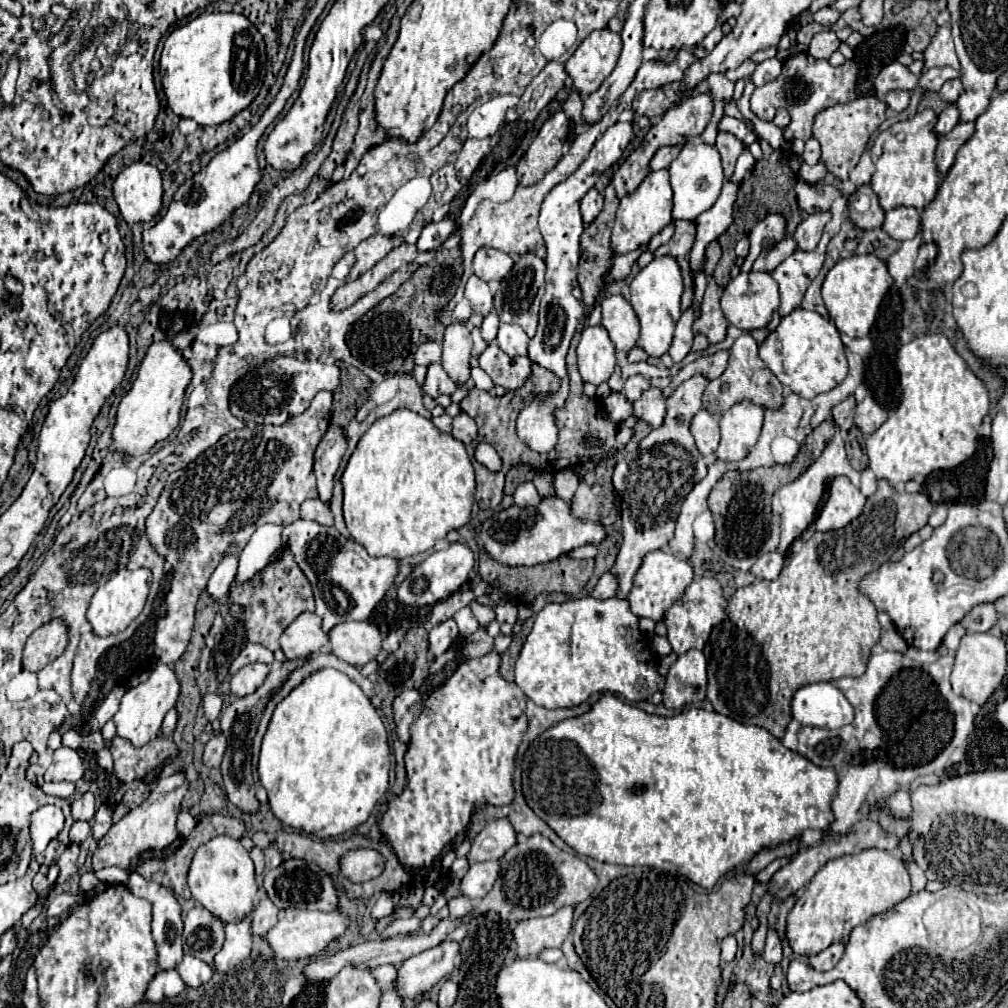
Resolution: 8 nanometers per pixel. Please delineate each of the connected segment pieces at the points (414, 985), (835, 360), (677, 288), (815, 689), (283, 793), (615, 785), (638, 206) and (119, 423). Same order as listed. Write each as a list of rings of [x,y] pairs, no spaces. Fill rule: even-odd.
[[[446,939],[444,943],[422,951],[402,963],[398,969],[398,991],[400,997],[420,999],[420,995],[428,993],[442,977],[448,977],[454,969],[454,961],[458,959],[458,943]]]
[[[800,307],[782,317],[780,325],[766,337],[760,345],[760,357],[784,387],[806,399],[834,389],[848,373],[844,343],[838,329],[816,311],[806,311]]]
[[[672,257],[652,259],[630,283],[630,305],[640,321],[640,339],[638,347],[642,347],[650,357],[662,357],[668,353],[668,347],[674,339],[674,329],[682,315],[680,295],[682,295],[682,275],[678,263]]]
[[[812,683],[792,695],[792,719],[800,725],[840,729],[854,721],[854,711],[834,683]]]
[[[322,669],[322,671],[316,671],[316,673],[312,673],[308,679],[304,679],[304,683],[298,685],[298,687],[276,707],[276,711],[274,711],[274,715],[272,715],[272,721],[270,721],[270,725],[268,725],[268,731],[266,731],[266,735],[264,735],[264,741],[262,741],[258,773],[260,773],[262,787],[264,787],[266,793],[268,793],[270,809],[272,809],[274,815],[282,821],[283,826],[306,831],[306,833],[320,837],[320,839],[344,835],[346,831],[350,831],[350,829],[362,825],[362,823],[370,817],[372,809],[374,809],[376,803],[384,797],[384,793],[386,793],[386,789],[388,789],[390,747],[388,747],[388,735],[386,735],[386,729],[384,729],[384,723],[382,723],[380,715],[376,713],[374,705],[370,703],[370,699],[362,693],[362,689],[360,689],[354,681],[350,681],[344,673],[340,673],[340,671],[336,671],[336,669]]]
[[[606,693],[588,713],[574,717],[574,719],[566,719],[564,723],[558,723],[556,727],[550,727],[548,731],[544,731],[544,735],[540,735],[532,743],[532,747],[526,751],[524,763],[522,763],[522,793],[526,797],[526,803],[576,853],[592,857],[592,859],[602,861],[602,863],[606,861],[606,863],[628,865],[628,867],[630,865],[646,865],[646,867],[656,867],[660,871],[684,875],[684,877],[688,877],[690,881],[694,881],[696,885],[700,885],[708,891],[716,885],[716,881],[722,875],[732,871],[742,861],[750,861],[762,849],[774,849],[782,843],[788,843],[788,841],[800,837],[806,829],[820,829],[820,831],[828,833],[832,823],[834,823],[832,801],[836,797],[836,791],[838,791],[838,777],[836,777],[836,771],[832,767],[814,765],[812,761],[808,761],[800,753],[786,749],[780,743],[780,739],[776,739],[774,735],[770,735],[762,727],[744,725],[744,723],[738,723],[738,721],[734,721],[726,715],[720,715],[716,711],[710,713],[710,711],[696,709],[696,707],[682,711],[674,717],[658,717],[658,715],[650,715],[642,709],[636,709],[634,705],[624,702],[618,697],[610,695],[610,693]],[[558,741],[568,741],[570,745],[560,749]]]
[[[666,169],[650,171],[636,191],[622,197],[612,227],[612,247],[616,249],[616,253],[636,251],[648,245],[650,239],[658,235],[670,221],[672,221],[672,189],[668,181],[668,171]]]
[[[152,343],[132,389],[122,397],[112,427],[112,447],[128,455],[144,455],[156,443],[168,439],[180,423],[184,391],[192,379],[190,365],[170,343]]]

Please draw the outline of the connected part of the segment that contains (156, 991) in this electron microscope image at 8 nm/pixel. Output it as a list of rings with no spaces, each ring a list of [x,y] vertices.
[[[172,969],[172,971],[158,971],[154,975],[154,979],[148,983],[148,989],[144,993],[144,1001],[160,1003],[164,999],[176,997],[184,987],[186,985],[180,979],[180,975],[178,975],[176,969]]]

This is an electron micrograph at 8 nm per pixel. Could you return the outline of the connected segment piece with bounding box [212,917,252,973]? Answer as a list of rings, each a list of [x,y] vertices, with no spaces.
[[[246,917],[240,923],[228,923],[226,925],[226,941],[224,941],[222,949],[216,953],[212,969],[216,973],[226,973],[228,969],[234,969],[250,955],[250,947],[252,947],[250,917]]]

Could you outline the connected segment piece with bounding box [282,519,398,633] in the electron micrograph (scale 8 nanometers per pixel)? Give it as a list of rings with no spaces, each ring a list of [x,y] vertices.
[[[296,519],[284,525],[282,545],[290,549],[294,561],[312,585],[316,599],[316,615],[322,617],[322,629],[328,633],[334,625],[342,621],[364,621],[376,607],[376,603],[386,595],[392,579],[396,579],[398,561],[392,557],[370,557],[366,549],[346,539],[336,527],[326,527],[316,521]]]

